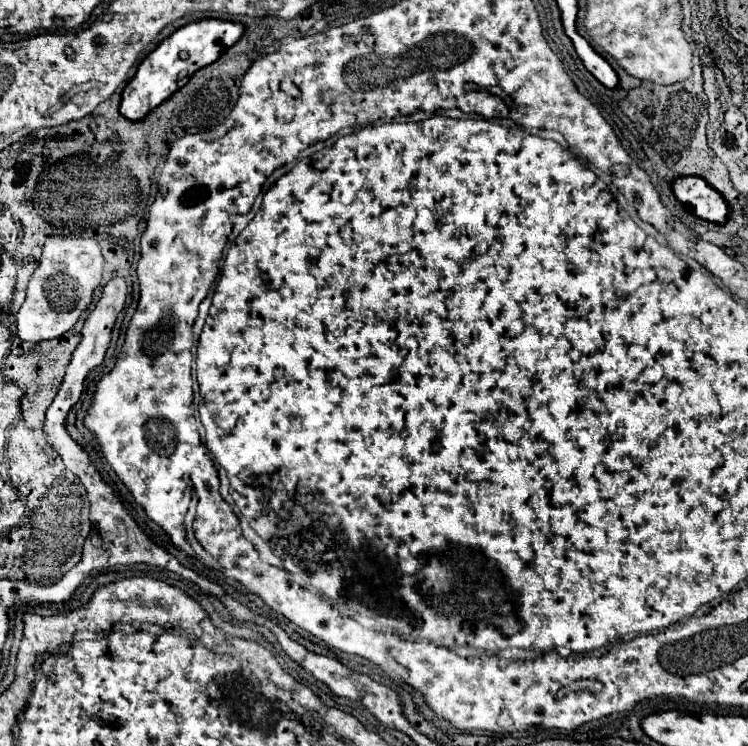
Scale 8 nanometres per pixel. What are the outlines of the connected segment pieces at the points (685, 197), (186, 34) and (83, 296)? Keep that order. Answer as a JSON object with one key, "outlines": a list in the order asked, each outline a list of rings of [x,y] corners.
{"outlines":[[[[680,176],[674,180],[672,190],[676,194],[676,198],[690,206],[690,210],[708,222],[716,222],[716,224],[724,224],[728,222],[730,216],[730,206],[728,202],[716,194],[716,190],[712,190],[712,186],[706,184],[706,180],[702,180],[700,176]]],[[[202,18],[198,22],[180,26],[176,32],[164,38],[138,66],[136,76],[128,82],[128,86],[122,92],[122,102],[120,102],[122,116],[134,122],[142,120],[160,102],[168,100],[176,90],[180,90],[196,70],[218,60],[218,50],[222,50],[222,46],[236,44],[242,38],[242,34],[244,34],[244,26],[240,22],[230,22],[220,18]]],[[[52,236],[52,240],[44,244],[40,264],[30,278],[26,300],[16,316],[18,336],[22,342],[52,340],[70,330],[92,302],[92,294],[102,280],[102,266],[104,258],[94,238]]]]}

